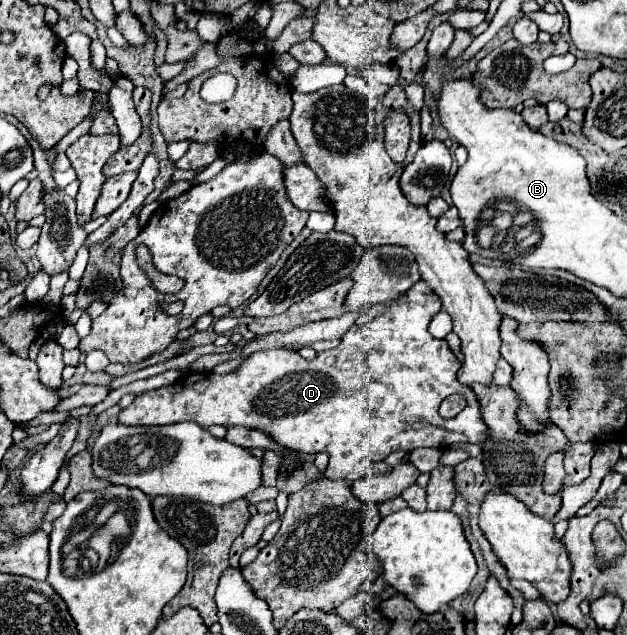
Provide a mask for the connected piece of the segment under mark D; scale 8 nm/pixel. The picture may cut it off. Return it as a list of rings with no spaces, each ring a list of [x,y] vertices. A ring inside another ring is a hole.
[[[419,280],[411,290],[407,290],[407,296],[391,306],[385,314],[373,318],[367,326],[353,324],[337,348],[319,352],[315,360],[305,360],[299,352],[287,348],[255,352],[229,374],[189,374],[177,380],[173,386],[139,394],[129,408],[121,410],[119,424],[157,426],[191,420],[203,428],[211,424],[223,424],[225,428],[235,424],[257,428],[271,434],[281,446],[295,452],[329,452],[331,460],[327,466],[327,478],[343,478],[349,482],[367,476],[373,464],[381,462],[395,450],[411,452],[423,446],[447,448],[453,442],[479,444],[487,438],[487,426],[481,420],[479,402],[469,386],[459,384],[457,370],[461,364],[447,340],[437,340],[427,330],[431,316],[439,310],[441,300]],[[451,394],[463,394],[467,408],[455,418],[445,420],[439,416],[439,406]]]

